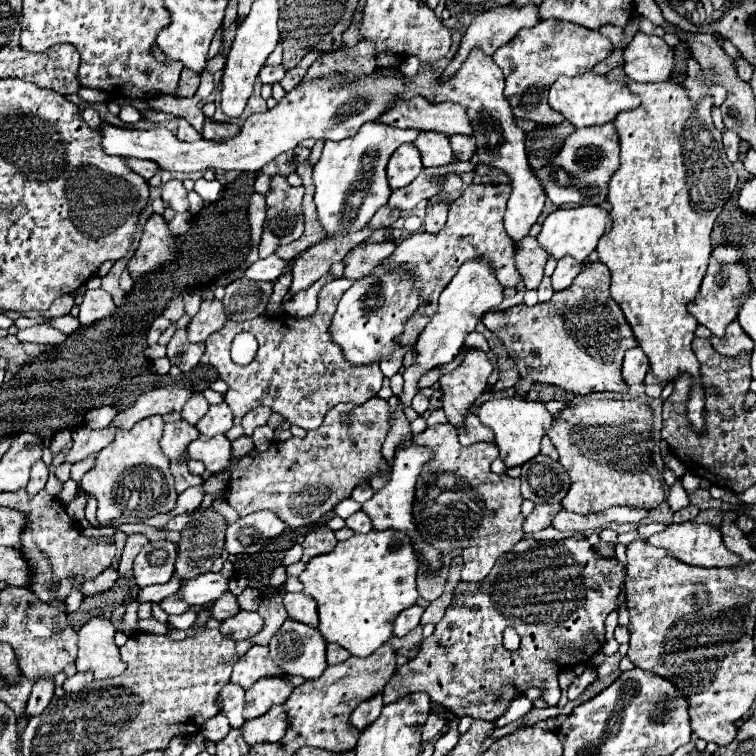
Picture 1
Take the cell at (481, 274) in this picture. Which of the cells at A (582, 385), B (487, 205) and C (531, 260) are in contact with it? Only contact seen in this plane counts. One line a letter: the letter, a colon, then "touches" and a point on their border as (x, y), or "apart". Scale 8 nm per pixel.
A: touches (488, 311)
B: touches (451, 280)
C: apart

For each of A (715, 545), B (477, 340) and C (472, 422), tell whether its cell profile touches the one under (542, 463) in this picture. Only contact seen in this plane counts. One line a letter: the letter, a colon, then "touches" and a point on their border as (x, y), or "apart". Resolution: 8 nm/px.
A: apart
B: apart
C: apart

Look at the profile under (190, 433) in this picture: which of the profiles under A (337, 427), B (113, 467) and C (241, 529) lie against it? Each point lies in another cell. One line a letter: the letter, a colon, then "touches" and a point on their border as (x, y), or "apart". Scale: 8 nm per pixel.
A: touches (191, 440)
B: touches (161, 446)
C: apart

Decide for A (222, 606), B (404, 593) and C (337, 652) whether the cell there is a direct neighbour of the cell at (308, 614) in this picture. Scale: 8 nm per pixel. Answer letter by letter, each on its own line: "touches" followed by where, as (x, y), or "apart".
A: apart
B: touches (316, 606)
C: apart

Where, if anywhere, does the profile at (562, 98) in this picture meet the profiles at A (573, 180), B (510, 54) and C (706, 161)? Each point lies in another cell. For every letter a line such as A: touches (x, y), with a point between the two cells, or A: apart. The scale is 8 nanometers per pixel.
A: touches (594, 125)
B: touches (553, 83)
C: touches (630, 90)

